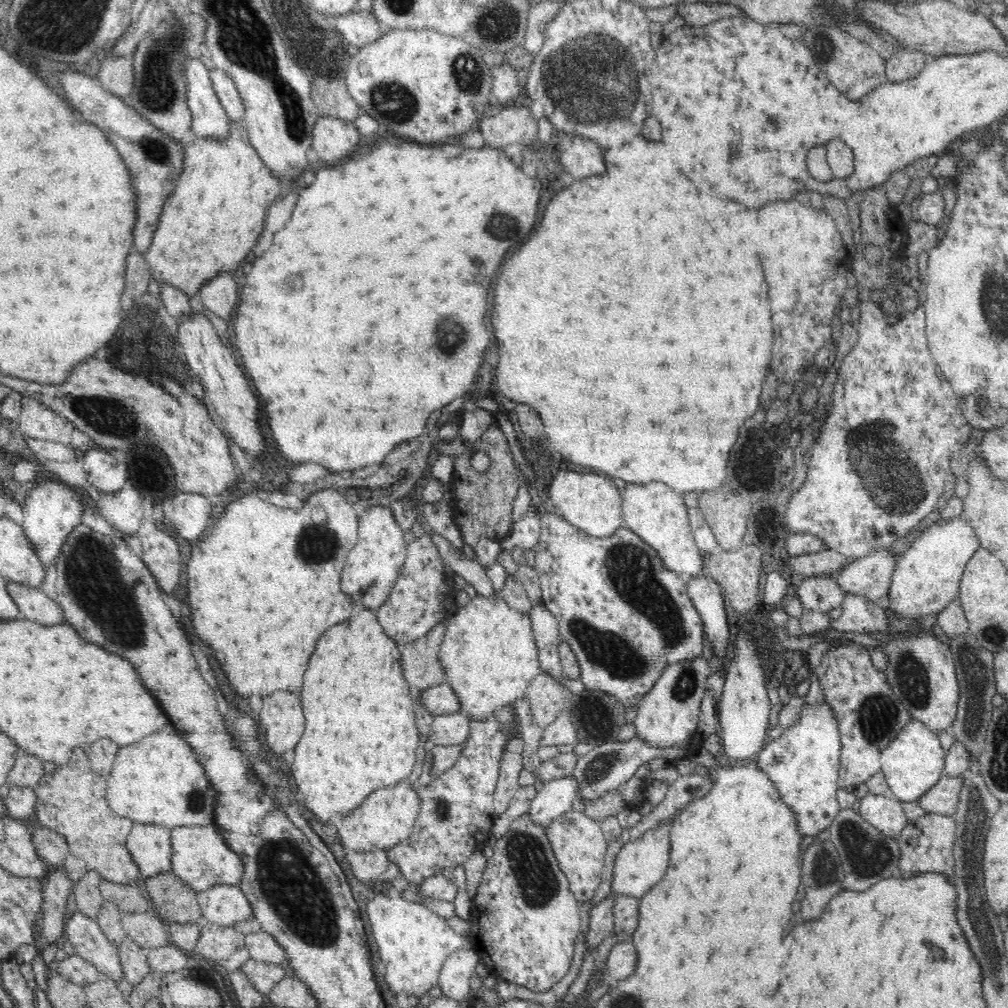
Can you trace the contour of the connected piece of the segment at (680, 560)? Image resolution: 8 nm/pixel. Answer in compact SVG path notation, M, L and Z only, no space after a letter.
M650 482L650 484L628 484L621 496L624 526L658 552L664 567L685 578L699 575L702 567L706 565L706 558L698 548L691 531L688 507L684 503L683 494L674 492L670 486L662 482Z

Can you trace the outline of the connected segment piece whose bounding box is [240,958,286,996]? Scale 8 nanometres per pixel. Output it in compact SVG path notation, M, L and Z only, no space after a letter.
M254 959L246 960L240 971L252 982L256 991L263 996L270 993L278 982L286 976L286 970L277 964L270 964L267 962L257 961Z

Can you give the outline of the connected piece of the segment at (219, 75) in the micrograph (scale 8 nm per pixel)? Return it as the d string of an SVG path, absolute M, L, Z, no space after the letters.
M210 69L209 75L219 101L232 122L242 122L244 106L234 81L220 69Z

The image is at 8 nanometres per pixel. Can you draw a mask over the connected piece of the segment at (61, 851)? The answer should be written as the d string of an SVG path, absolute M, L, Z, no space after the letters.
M46 827L32 828L31 834L36 855L48 865L60 867L69 852L66 838Z

